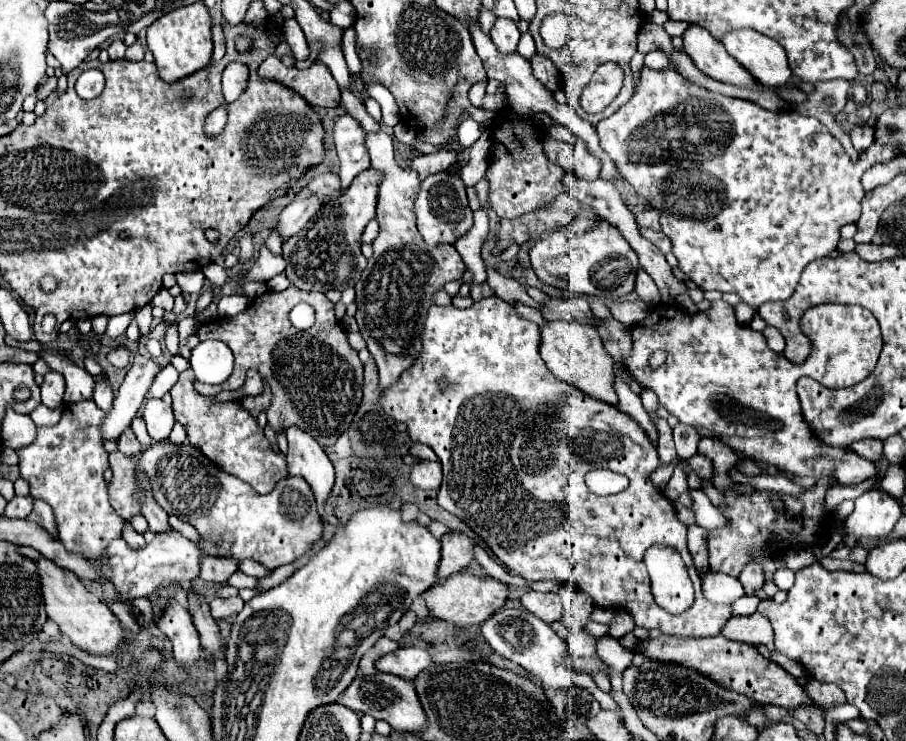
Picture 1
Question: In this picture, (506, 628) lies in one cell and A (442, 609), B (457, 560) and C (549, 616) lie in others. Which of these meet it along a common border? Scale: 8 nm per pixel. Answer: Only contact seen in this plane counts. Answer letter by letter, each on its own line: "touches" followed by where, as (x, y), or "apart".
A: touches (490, 615)
B: apart
C: touches (537, 616)

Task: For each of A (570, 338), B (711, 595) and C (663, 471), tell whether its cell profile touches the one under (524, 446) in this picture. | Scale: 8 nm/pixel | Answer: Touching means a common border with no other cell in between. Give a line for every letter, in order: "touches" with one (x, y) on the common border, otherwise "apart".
A: touches (563, 380)
B: touches (712, 602)
C: touches (652, 482)

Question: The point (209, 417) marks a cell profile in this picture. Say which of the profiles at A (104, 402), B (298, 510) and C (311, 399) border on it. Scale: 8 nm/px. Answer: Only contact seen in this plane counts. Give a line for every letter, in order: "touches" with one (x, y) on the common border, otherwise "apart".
A: apart
B: touches (233, 474)
C: touches (199, 392)

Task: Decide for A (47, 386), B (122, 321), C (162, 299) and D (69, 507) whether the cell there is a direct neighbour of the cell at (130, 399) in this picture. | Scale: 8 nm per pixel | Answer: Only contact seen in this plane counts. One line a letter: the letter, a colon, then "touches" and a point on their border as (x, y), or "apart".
A: apart
B: apart
C: apart
D: touches (99, 427)

